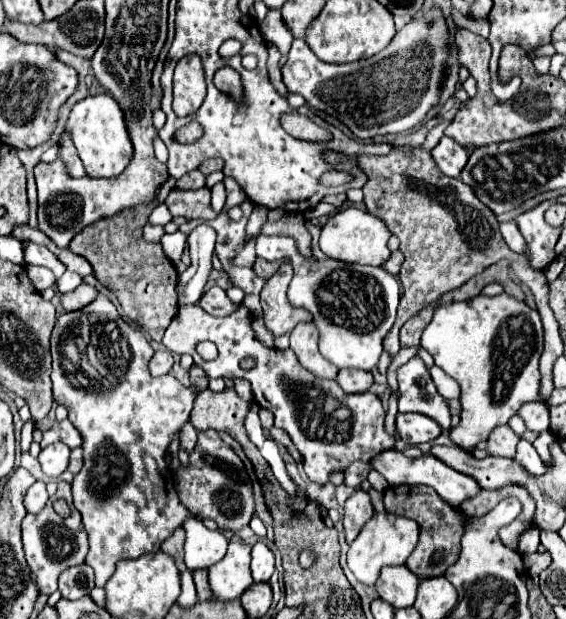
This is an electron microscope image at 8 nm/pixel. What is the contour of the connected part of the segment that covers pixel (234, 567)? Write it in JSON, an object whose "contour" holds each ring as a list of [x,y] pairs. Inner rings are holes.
{"contour":[[[229,541],[229,553],[223,557],[223,561],[208,569],[213,597],[219,601],[239,599],[243,591],[254,583],[249,563],[251,563],[251,545]]]}

